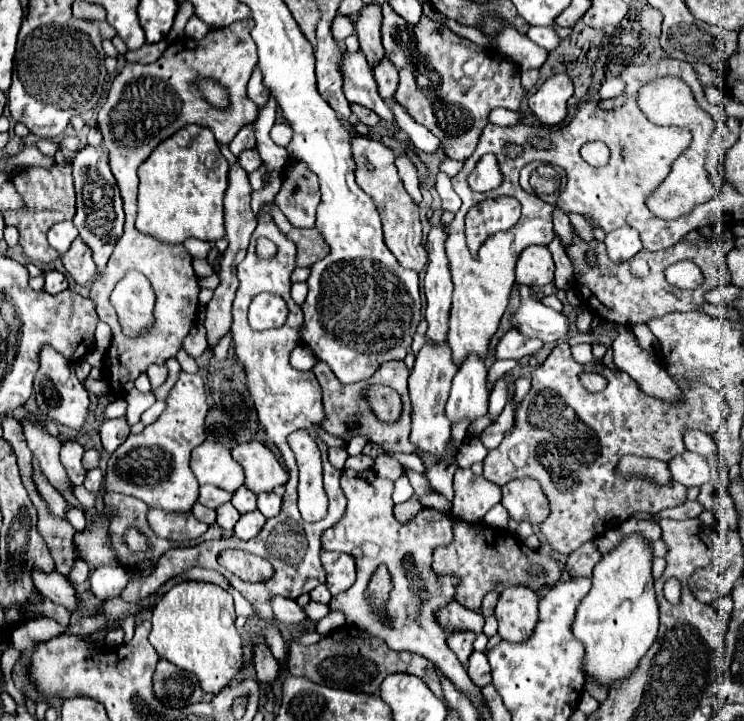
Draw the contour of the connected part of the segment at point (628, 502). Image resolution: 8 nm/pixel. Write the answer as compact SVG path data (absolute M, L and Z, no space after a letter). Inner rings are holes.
M560 341L548 359L532 371L532 387L530 393L522 399L514 425L510 431L506 431L502 443L488 453L484 459L484 477L496 485L506 485L512 479L520 477L532 477L540 483L544 495L550 501L550 515L540 525L542 535L552 545L554 551L570 555L576 551L582 543L600 537L604 531L618 527L634 513L658 513L666 507L676 507L686 501L686 487L680 483L670 483L666 487L654 487L648 483L640 483L638 479L622 481L614 475L614 467L620 457L624 455L640 455L640 457L654 457L660 461L670 461L674 455L680 455L686 450L682 443L682 431L686 427L706 431L708 435L714 435L714 431L724 421L724 399L706 389L706 387L694 387L684 389L686 401L682 405L670 405L660 399L648 397L640 391L638 383L632 383L632 379L622 371L610 371L606 367L600 367L598 363L580 365L574 361L570 353L570 345L566 341ZM582 371L598 371L608 379L608 387L602 393L588 393L580 387L578 375Z

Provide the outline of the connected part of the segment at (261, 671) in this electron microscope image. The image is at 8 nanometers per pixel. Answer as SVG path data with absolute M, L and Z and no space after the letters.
M264 641L260 643L254 643L252 645L252 655L254 655L254 667L256 667L256 675L262 683L268 683L268 681L274 681L278 677L278 661L272 657L268 645Z

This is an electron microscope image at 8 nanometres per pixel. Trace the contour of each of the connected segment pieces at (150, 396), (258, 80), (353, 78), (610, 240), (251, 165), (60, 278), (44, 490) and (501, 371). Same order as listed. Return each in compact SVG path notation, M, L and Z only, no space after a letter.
M132 389L128 391L126 395L126 403L128 403L128 413L126 413L126 421L132 425L136 425L140 421L140 415L144 409L148 409L152 403L154 403L154 391L148 391L148 393L142 393L138 389Z
M256 69L254 77L248 81L248 97L252 99L252 103L256 103L258 109L262 109L268 103L268 91L262 87L262 73Z
M360 51L358 53L344 53L342 75L344 75L346 99L350 103L358 103L358 105L372 109L376 115L380 115L380 119L384 123L392 125L394 115L388 109L388 105L384 103L384 99L380 99L372 69Z
M620 227L614 229L606 235L606 251L608 251L608 259L612 263L624 263L628 259L632 259L640 249L640 237L638 231L634 231L632 227Z
M256 149L242 151L242 155L238 157L238 161L240 161L240 165L242 165L248 173L256 171L256 169L262 165L262 159L260 159L260 155L258 155L258 151L256 151Z
M52 269L52 271L46 271L44 277L46 277L46 285L44 285L44 291L46 291L46 293L56 295L56 293L68 289L68 279L66 279L66 275L62 275L60 271L54 271L54 269Z
M38 469L34 471L34 481L36 481L36 487L38 487L40 495L48 501L52 513L58 515L58 517L64 517L64 509L66 509L66 501L64 501L64 497L62 497L62 495L48 483L48 479L46 479Z
M494 361L490 367L488 367L488 377L486 377L486 387L488 391L492 391L492 385L504 377L510 369L514 369L518 365L518 361Z

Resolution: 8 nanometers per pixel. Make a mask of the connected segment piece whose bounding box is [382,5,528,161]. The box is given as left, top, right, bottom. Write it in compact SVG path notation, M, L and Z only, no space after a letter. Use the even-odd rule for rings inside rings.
M384 5L382 13L382 45L400 75L394 97L408 107L420 125L440 139L446 157L458 161L468 159L468 129L482 129L494 108L519 110L528 93L520 85L520 71L498 51L484 49L454 35L442 21L430 19L428 15L422 15L418 25L410 25L390 5ZM432 79L438 79L438 83L434 85Z

